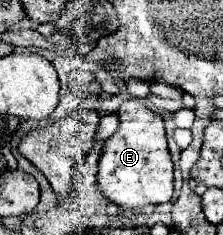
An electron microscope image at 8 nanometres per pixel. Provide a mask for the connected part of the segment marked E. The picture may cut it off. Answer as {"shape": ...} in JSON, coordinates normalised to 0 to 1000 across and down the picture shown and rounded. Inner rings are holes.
{"shape":[[[583,417],[547,434],[529,468],[538,545],[466,604],[430,783],[457,834],[520,868],[547,894],[646,885],[664,868],[726,868],[762,860],[771,843],[771,681],[753,655],[744,562],[726,494],[655,460],[628,426]]]}

